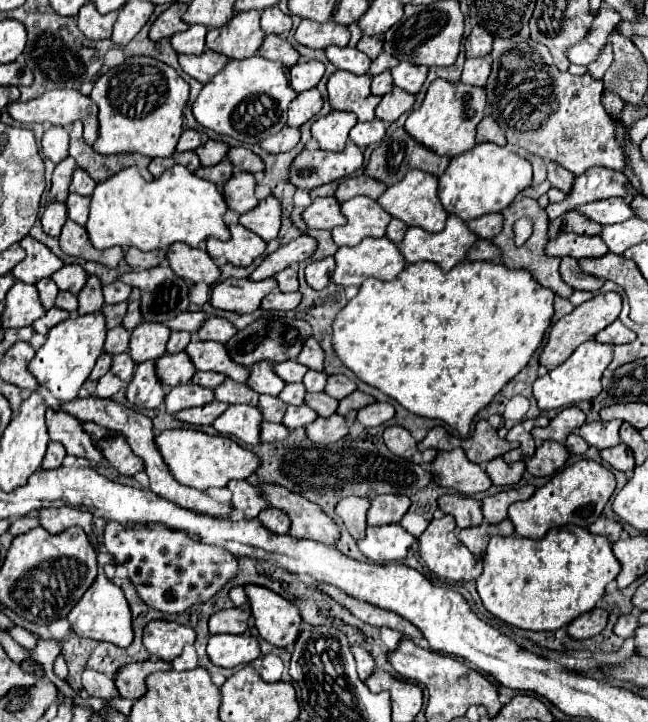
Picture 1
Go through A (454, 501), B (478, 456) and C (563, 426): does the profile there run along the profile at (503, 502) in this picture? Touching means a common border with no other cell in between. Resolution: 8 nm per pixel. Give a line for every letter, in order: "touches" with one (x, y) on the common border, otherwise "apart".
A: touches (481, 511)
B: apart
C: apart

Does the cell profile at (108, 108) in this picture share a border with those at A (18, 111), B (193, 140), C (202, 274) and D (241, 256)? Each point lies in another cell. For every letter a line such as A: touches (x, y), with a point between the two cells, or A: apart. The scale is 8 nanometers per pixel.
A: touches (96, 118)
B: touches (179, 138)
C: apart
D: apart

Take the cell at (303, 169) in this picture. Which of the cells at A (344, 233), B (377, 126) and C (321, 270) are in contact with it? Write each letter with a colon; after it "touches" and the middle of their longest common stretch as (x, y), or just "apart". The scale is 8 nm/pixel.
A: apart
B: touches (355, 144)
C: apart

